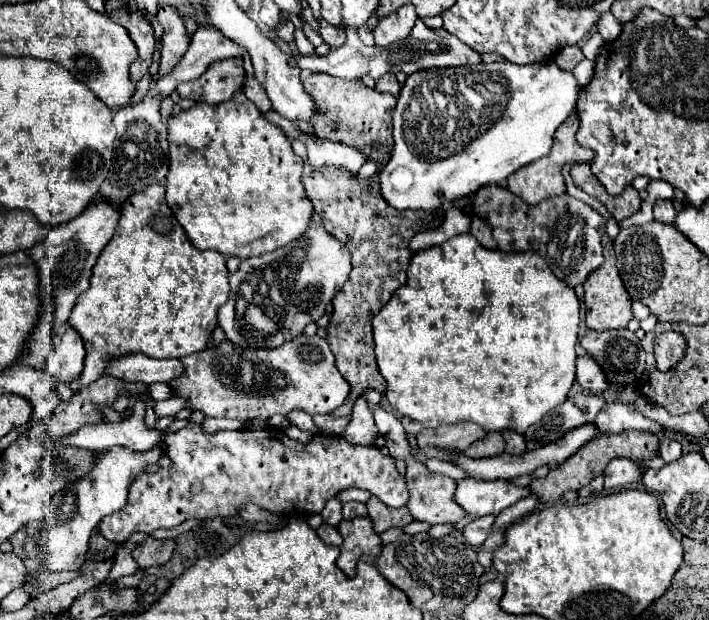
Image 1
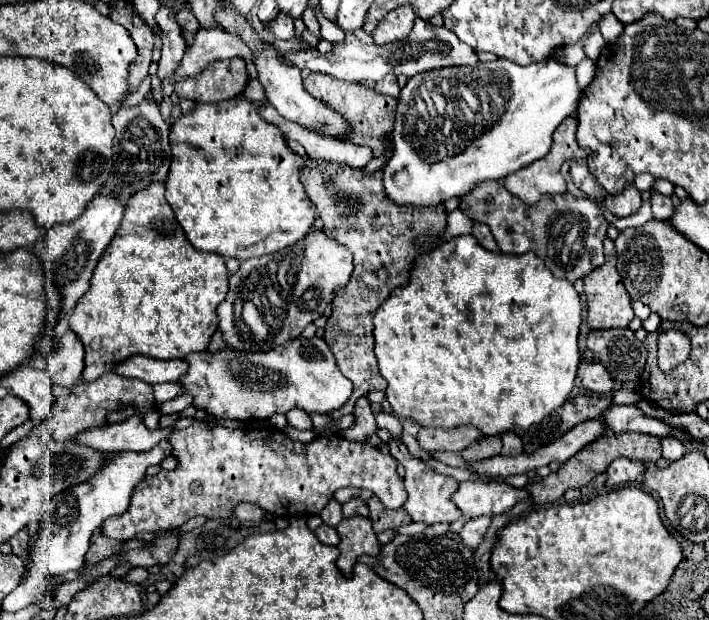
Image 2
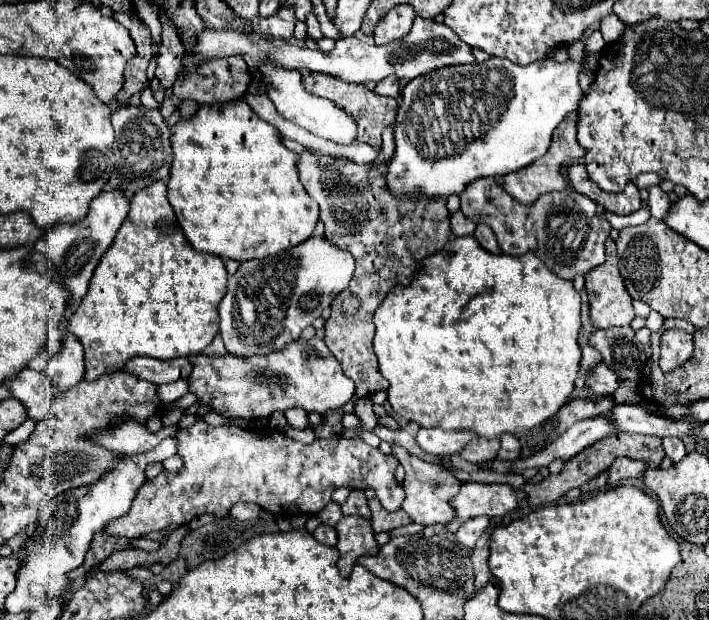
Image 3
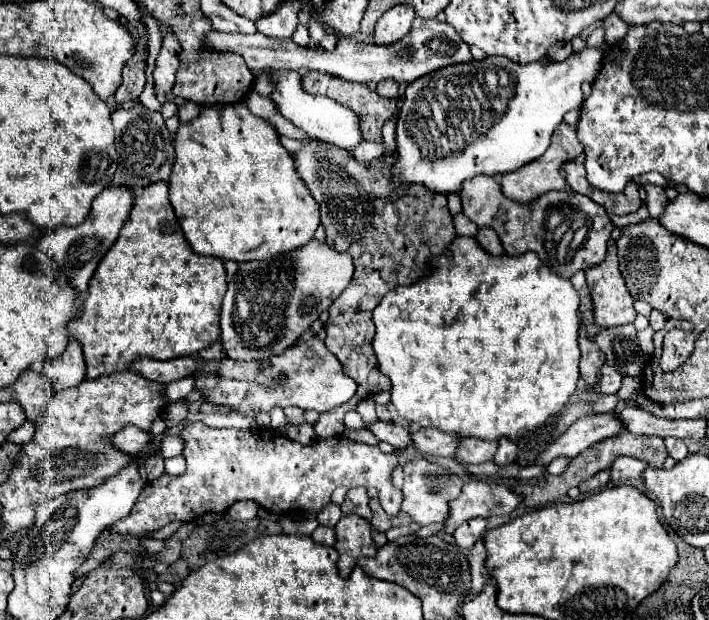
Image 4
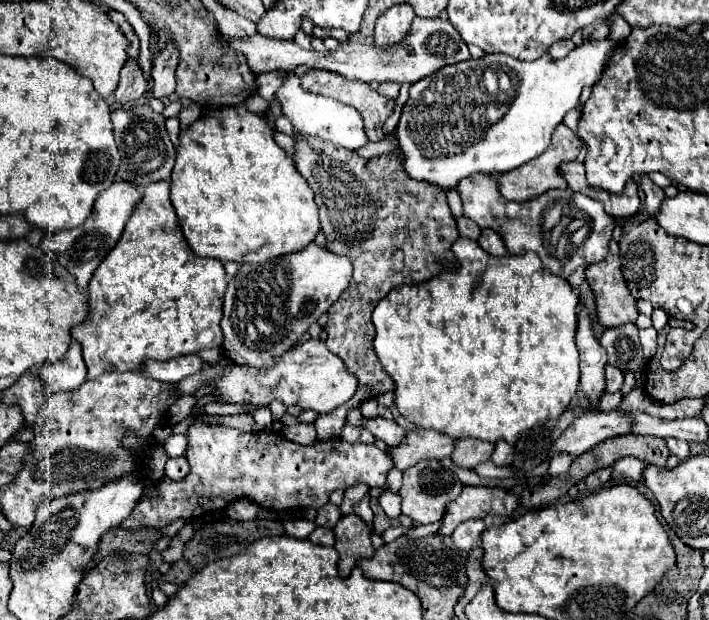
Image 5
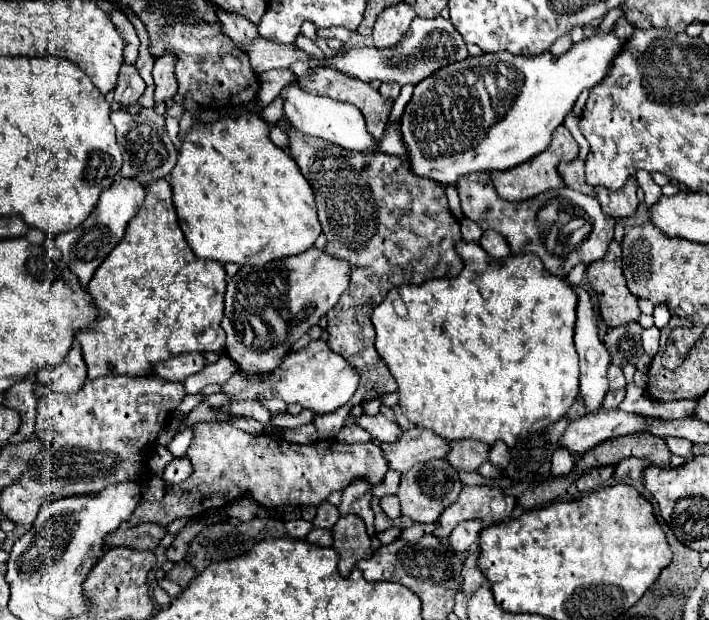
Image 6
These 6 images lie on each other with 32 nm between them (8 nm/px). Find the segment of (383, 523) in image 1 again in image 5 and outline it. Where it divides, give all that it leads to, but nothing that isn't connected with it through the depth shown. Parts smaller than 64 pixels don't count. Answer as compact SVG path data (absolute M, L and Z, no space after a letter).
M372 498L372 500L370 500L370 508L372 508L372 512L374 512L374 522L372 522L372 526L374 526L376 532L382 534L382 532L388 530L390 526L398 526L398 524L400 524L398 518L392 520L392 518L388 518L388 516L384 514L384 510L382 510L380 504L378 504L378 498Z

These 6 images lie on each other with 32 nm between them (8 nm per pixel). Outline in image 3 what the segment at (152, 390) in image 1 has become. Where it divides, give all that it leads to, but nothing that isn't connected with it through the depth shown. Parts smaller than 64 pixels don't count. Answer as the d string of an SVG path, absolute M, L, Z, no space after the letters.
M176 380L176 382L170 382L170 384L162 384L162 386L156 386L158 388L158 396L164 404L168 402L174 402L178 400L180 396L184 396L188 392L188 382L186 380Z

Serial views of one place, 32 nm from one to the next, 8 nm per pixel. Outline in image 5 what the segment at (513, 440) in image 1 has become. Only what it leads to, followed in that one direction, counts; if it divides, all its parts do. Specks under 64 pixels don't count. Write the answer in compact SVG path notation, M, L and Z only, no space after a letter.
M498 440L496 442L496 450L492 454L492 462L496 466L508 466L508 464L512 464L512 452L514 452L514 446L510 446L506 440Z

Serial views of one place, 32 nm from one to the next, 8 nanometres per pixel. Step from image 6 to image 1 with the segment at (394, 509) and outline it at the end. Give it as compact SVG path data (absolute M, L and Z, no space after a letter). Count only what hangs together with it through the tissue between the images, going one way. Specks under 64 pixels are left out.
M188 424L188 426L184 426L184 428L178 430L178 432L166 434L164 444L166 444L166 456L172 460L172 466L170 466L170 468L164 468L164 470L158 470L156 474L142 472L140 476L136 476L136 480L128 486L128 504L126 504L120 512L116 512L116 514L106 516L104 520L100 520L98 530L100 530L100 534L102 534L104 538L108 538L110 542L126 542L132 532L148 532L148 534L150 534L150 532L154 532L154 530L158 530L158 528L176 528L178 524L182 524L182 522L186 522L186 520L190 520L190 518L204 520L204 518L216 518L216 516L236 516L236 514L240 512L240 508L246 506L246 504L250 504L250 502L252 502L252 504L258 504L258 506L262 506L262 508L266 508L266 510L272 510L272 512L288 512L290 516L292 516L292 514L296 514L296 516L320 514L322 508L324 508L324 504L326 504L326 500L332 498L332 496L336 496L340 490L346 490L346 488L362 488L362 490L368 490L370 494L378 496L378 498L380 498L386 506L390 506L390 508L402 508L402 506L408 504L406 480L404 480L404 476L398 474L392 456L384 456L378 448L364 448L364 446L348 444L342 436L316 434L308 444L302 444L302 442L290 440L280 428L265 428L260 430L243 428L242 430L232 430L232 432L224 430L224 432L218 432L218 434L214 434L214 436L206 436L206 434L202 432L200 424Z

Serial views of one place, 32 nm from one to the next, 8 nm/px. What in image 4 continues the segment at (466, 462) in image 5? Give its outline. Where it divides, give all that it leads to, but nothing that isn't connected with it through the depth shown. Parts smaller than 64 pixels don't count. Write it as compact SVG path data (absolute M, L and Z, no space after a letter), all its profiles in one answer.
M466 438L460 448L456 450L456 458L466 464L480 464L494 458L498 448L498 440L478 440L478 438Z

